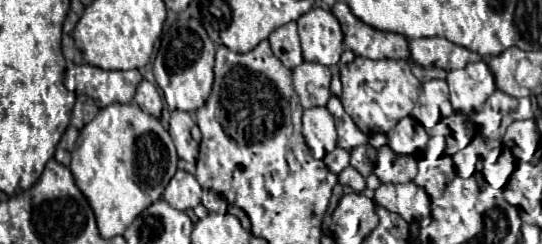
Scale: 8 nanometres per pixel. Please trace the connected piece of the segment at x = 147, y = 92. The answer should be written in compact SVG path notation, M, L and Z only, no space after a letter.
M143 81L139 87L137 87L137 93L135 93L135 103L145 111L149 113L151 117L155 119L161 119L161 109L163 109L163 97L159 93L159 89L149 83L149 81Z

